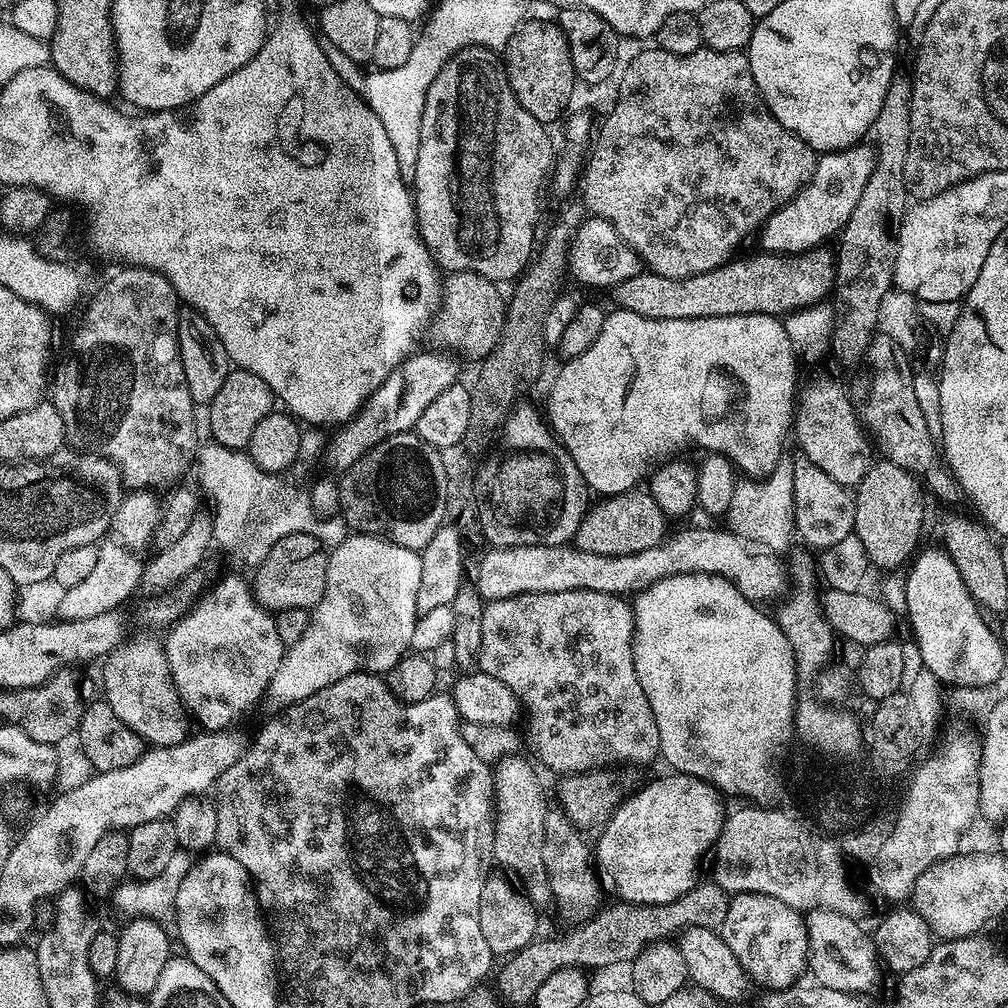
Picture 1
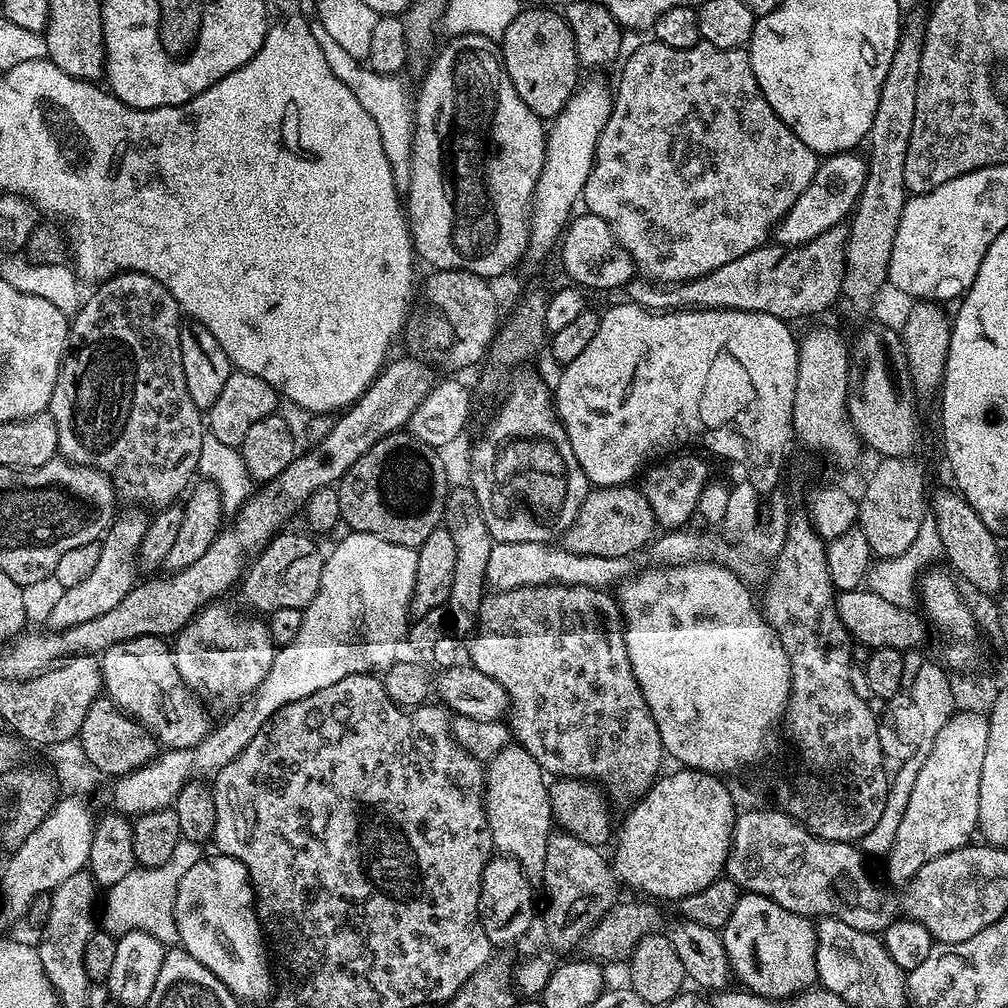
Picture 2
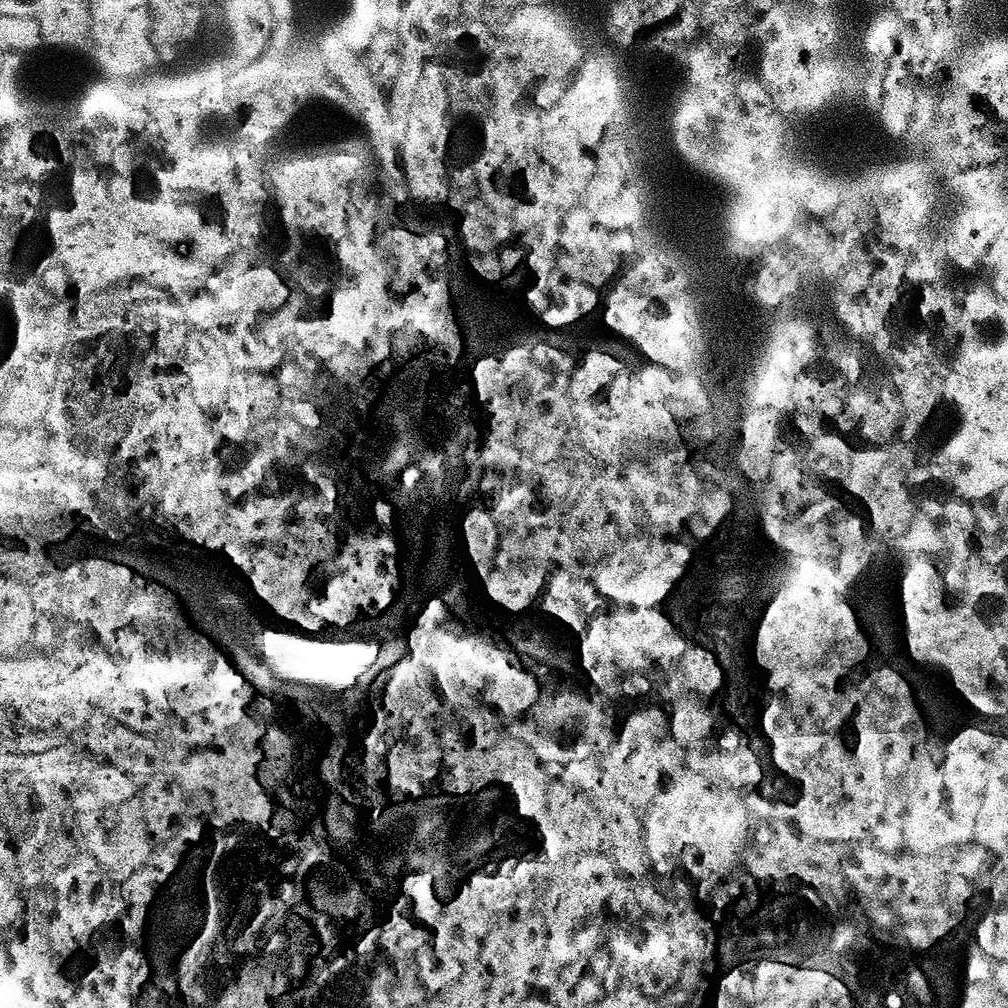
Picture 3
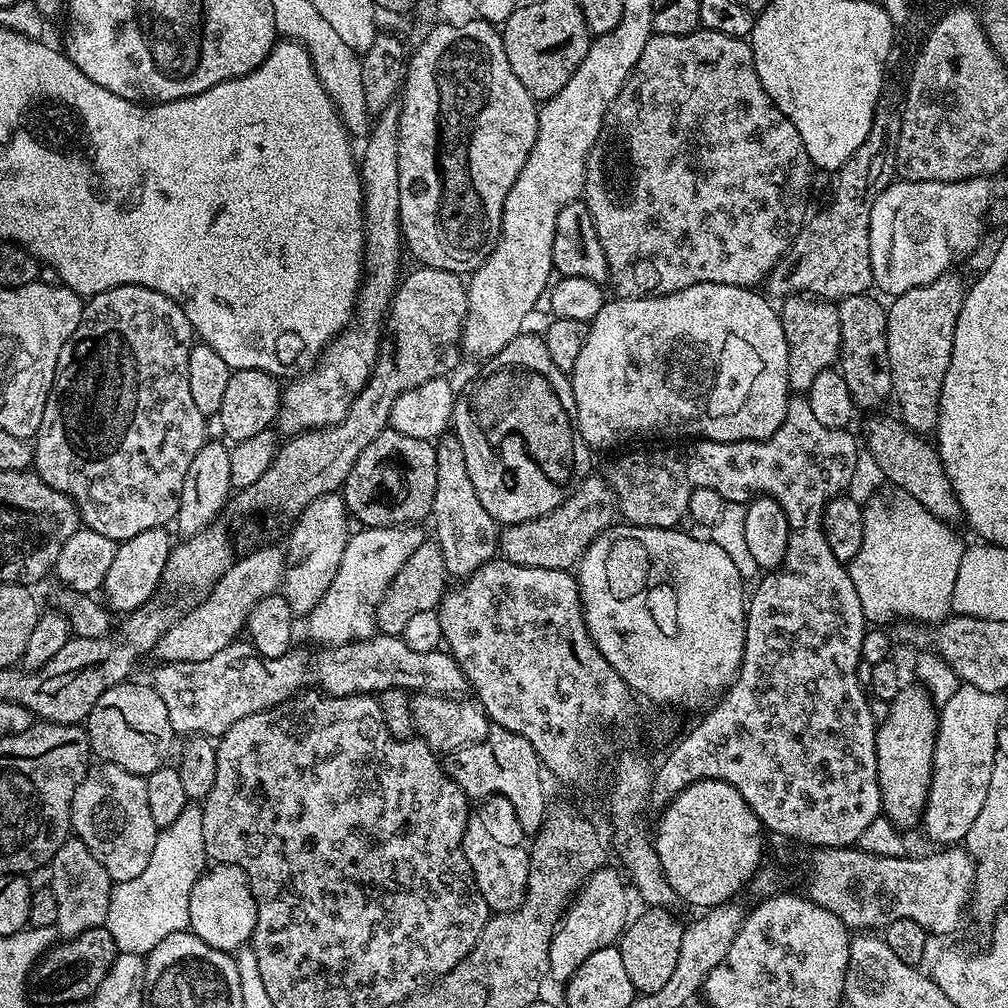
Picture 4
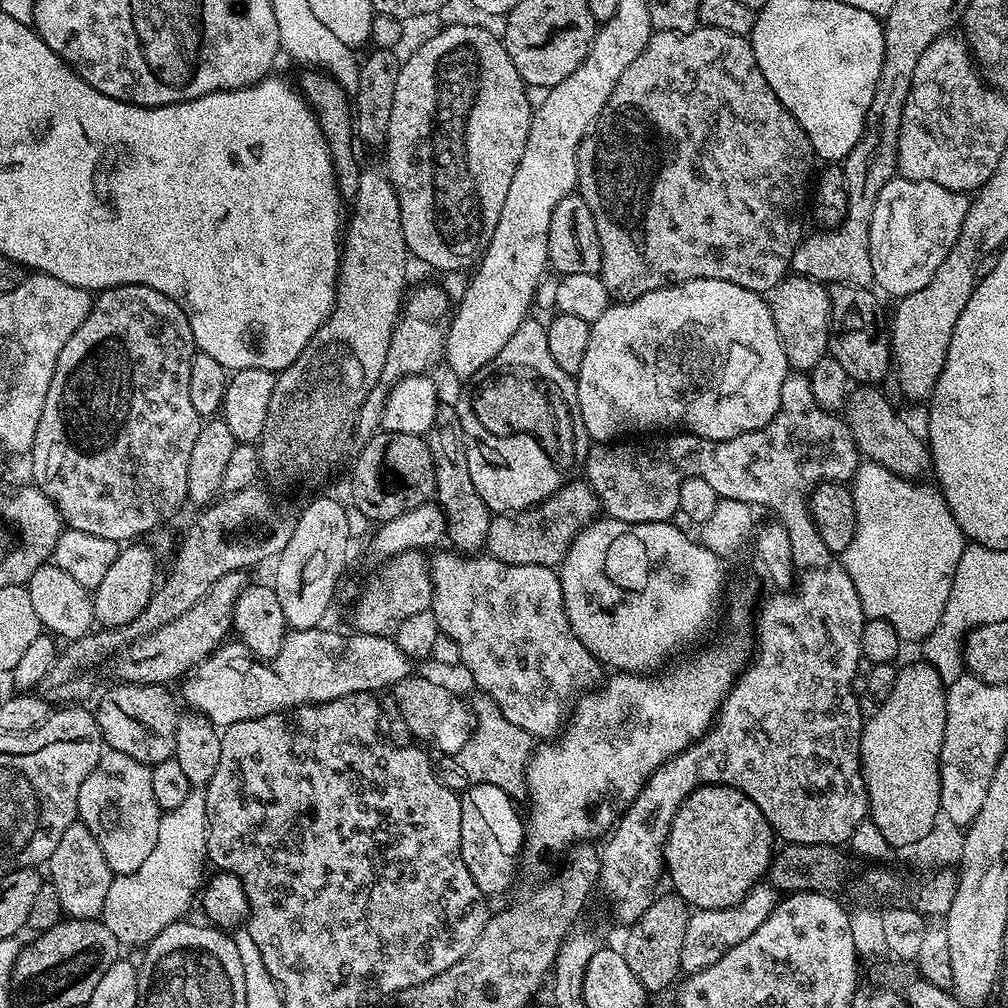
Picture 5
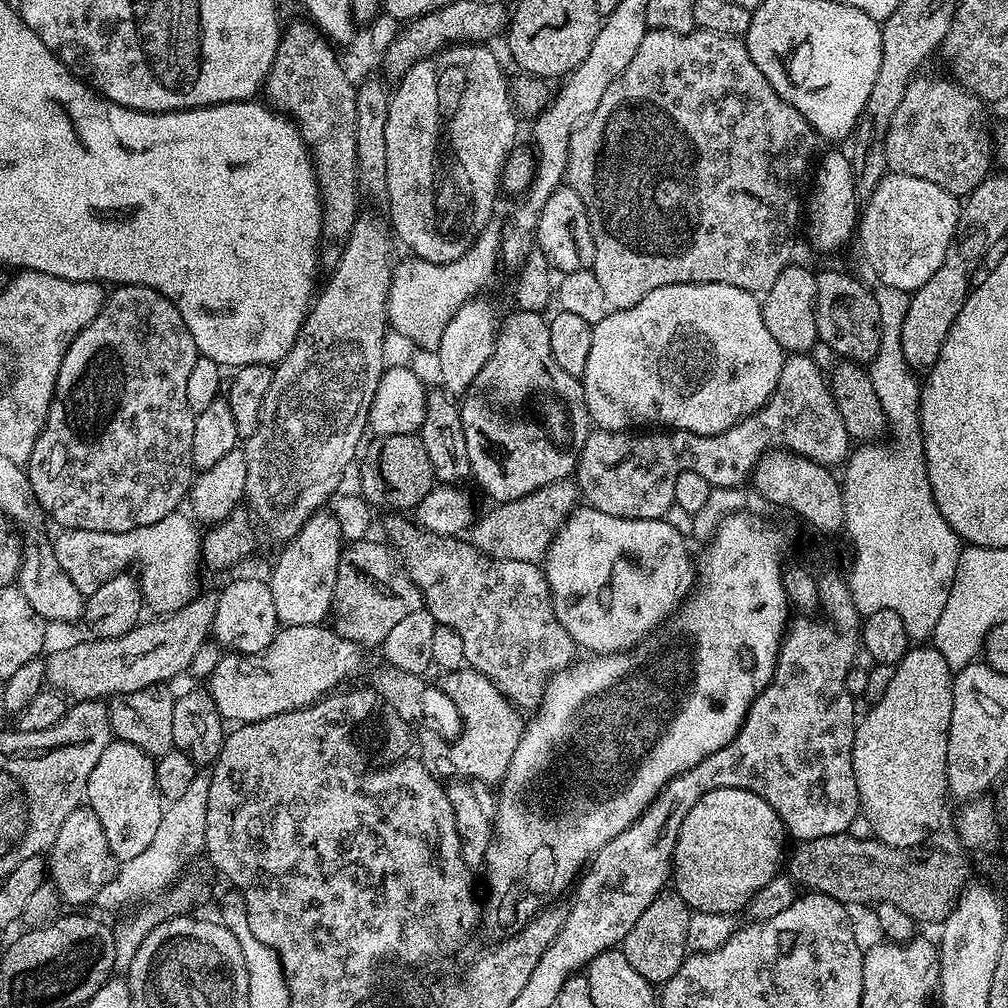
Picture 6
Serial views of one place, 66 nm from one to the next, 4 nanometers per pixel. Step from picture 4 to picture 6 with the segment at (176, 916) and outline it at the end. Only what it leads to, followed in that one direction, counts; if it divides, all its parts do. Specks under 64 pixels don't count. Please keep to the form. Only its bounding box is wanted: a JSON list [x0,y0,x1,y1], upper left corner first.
[95,767,213,912]

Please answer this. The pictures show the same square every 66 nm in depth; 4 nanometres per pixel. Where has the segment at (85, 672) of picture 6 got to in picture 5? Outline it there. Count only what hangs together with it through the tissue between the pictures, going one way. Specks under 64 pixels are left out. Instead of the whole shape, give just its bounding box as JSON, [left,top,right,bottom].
[115,572,250,684]

